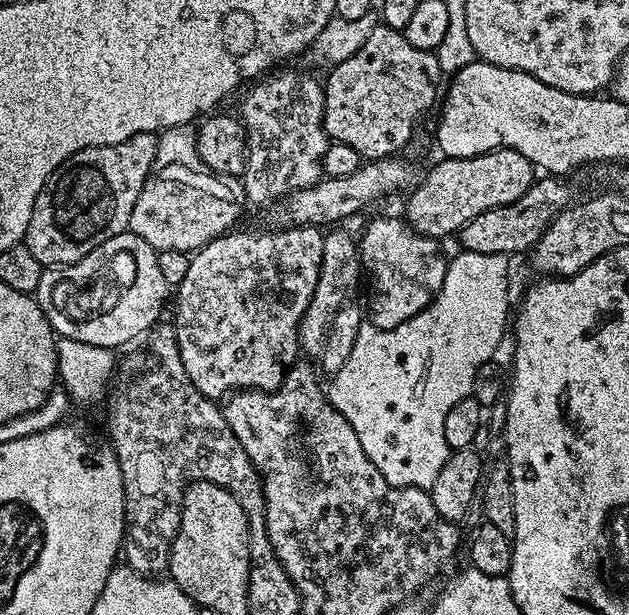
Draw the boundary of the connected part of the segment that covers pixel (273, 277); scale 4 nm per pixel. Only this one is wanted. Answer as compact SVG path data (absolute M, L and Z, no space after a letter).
M308 224L282 226L277 230L279 232L238 232L239 230L231 230L225 236L218 236L190 256L188 274L184 277L184 282L176 285L178 297L175 300L173 297L172 300L172 308L174 304L172 323L174 325L174 337L180 350L180 362L184 362L184 370L188 374L188 378L192 378L192 386L196 386L196 390L200 390L200 394L204 394L212 401L221 401L239 390L274 392L282 385L286 371L299 359L298 327L304 318L304 310L308 310L308 302L316 290L316 278L320 274L320 262L324 254L323 233L317 227Z

